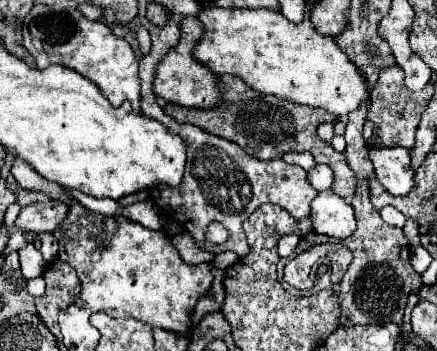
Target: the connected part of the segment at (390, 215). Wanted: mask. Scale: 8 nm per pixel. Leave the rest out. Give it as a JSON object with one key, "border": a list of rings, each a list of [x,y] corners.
{"border":[[[393,206],[383,208],[383,210],[381,210],[381,218],[383,218],[387,224],[399,226],[399,228],[403,228],[403,224],[405,224],[405,216],[403,216],[397,208],[393,208]]]}

